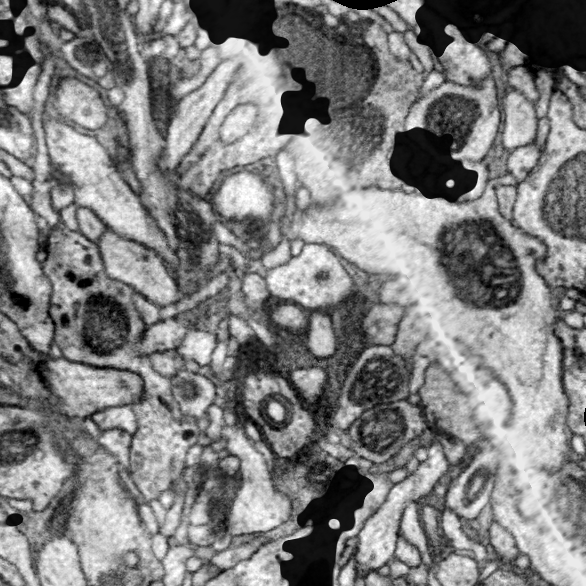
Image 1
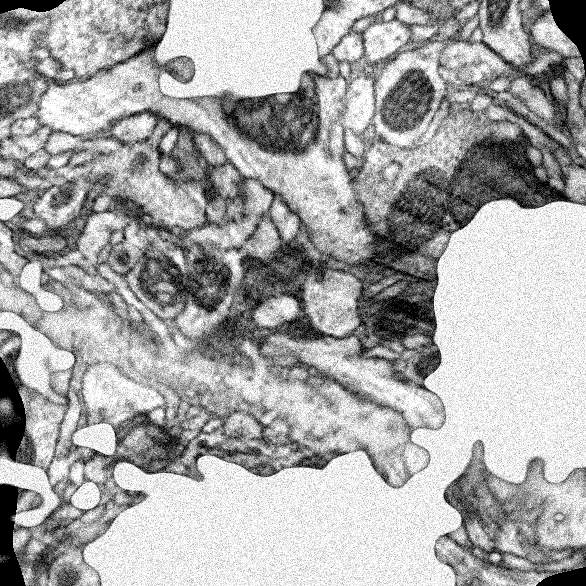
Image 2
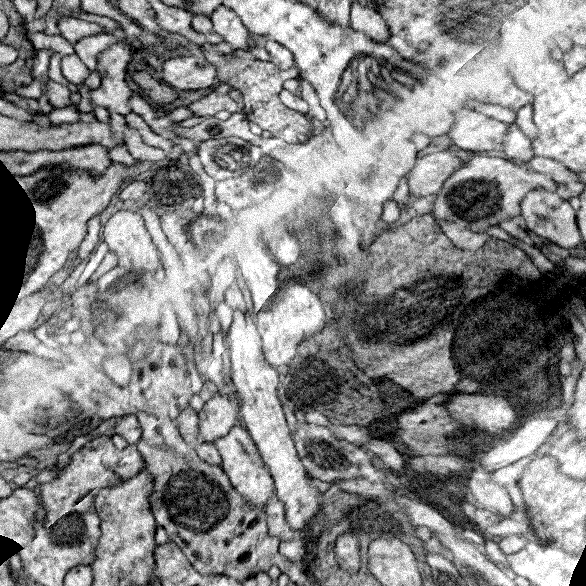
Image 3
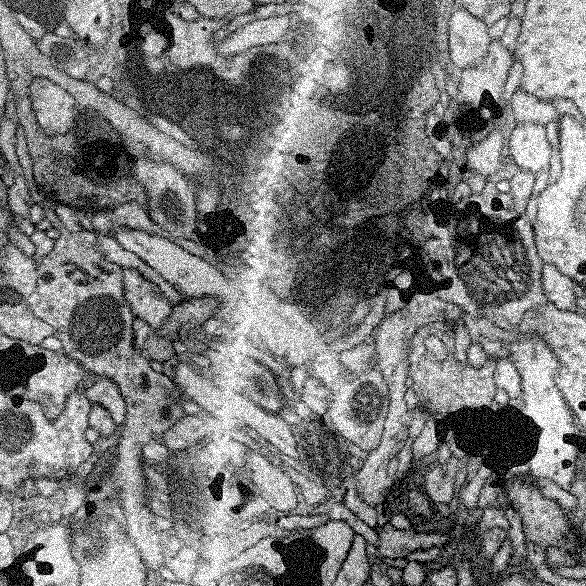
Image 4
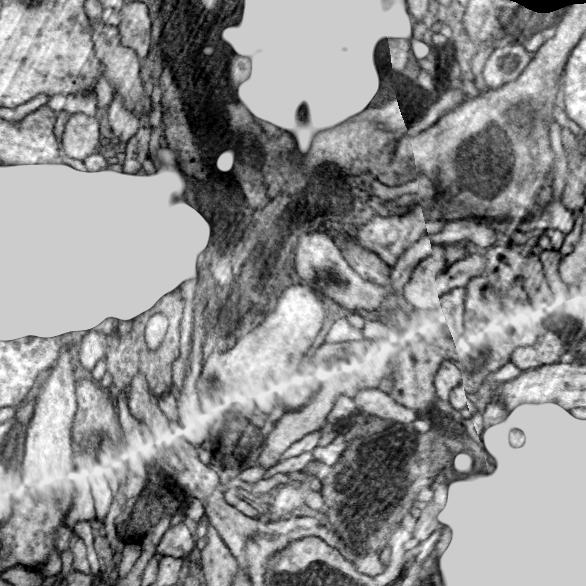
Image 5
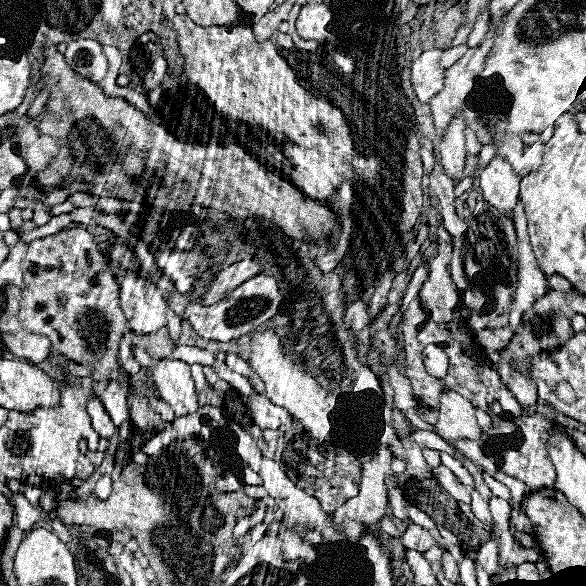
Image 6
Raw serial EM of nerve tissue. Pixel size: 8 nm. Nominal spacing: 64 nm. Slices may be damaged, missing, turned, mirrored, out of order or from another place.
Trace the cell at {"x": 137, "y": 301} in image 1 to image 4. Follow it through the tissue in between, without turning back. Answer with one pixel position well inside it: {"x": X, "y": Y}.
{"x": 140, "y": 331}

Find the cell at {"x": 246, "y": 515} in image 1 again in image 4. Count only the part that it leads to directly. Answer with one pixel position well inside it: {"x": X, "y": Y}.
{"x": 277, "y": 489}

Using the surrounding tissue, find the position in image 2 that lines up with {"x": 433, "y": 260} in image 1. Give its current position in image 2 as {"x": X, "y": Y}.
{"x": 283, "y": 156}

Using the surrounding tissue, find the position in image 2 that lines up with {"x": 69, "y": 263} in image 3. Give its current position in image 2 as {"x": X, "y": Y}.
{"x": 62, "y": 435}

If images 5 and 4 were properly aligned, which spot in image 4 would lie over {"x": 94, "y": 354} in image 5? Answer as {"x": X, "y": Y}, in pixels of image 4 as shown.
{"x": 508, "y": 376}

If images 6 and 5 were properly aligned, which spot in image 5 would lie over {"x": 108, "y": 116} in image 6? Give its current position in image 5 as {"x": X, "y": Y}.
{"x": 476, "y": 125}

